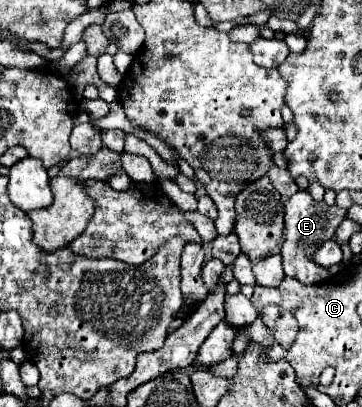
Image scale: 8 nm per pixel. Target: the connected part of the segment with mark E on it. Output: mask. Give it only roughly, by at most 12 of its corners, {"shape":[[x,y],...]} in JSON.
{"shape":[[308,191],[286,203],[282,265],[304,285],[328,279],[312,261],[346,211]]}

